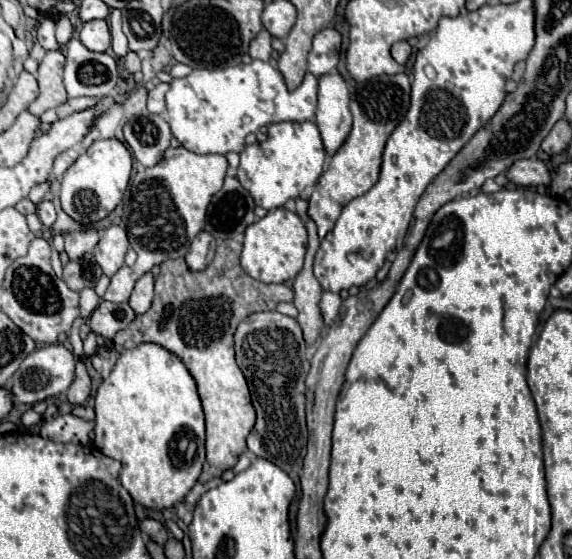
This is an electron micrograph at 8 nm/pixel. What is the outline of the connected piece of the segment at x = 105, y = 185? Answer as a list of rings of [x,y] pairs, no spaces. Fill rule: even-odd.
[[[115,137],[97,139],[93,145],[77,157],[77,161],[65,171],[61,181],[61,207],[63,211],[83,225],[93,225],[107,217],[123,199],[129,185],[133,159],[129,149]],[[93,195],[97,203],[93,203]]]

